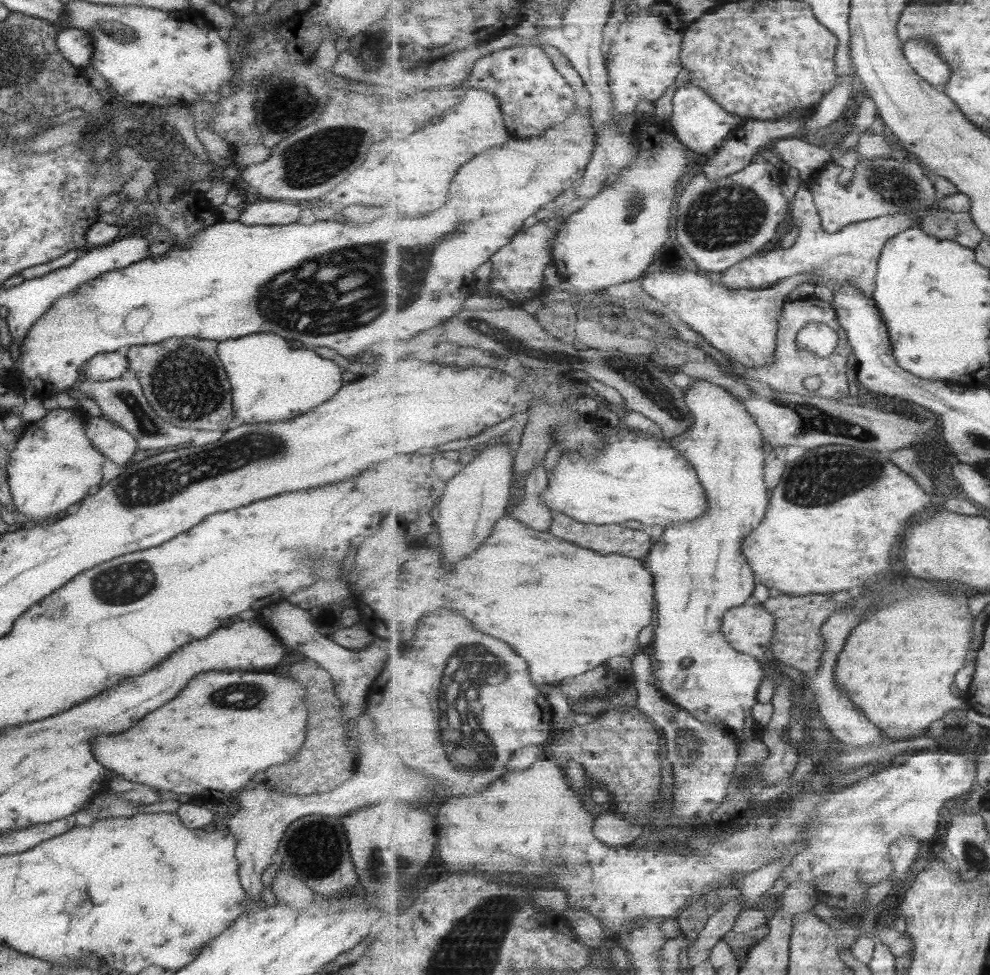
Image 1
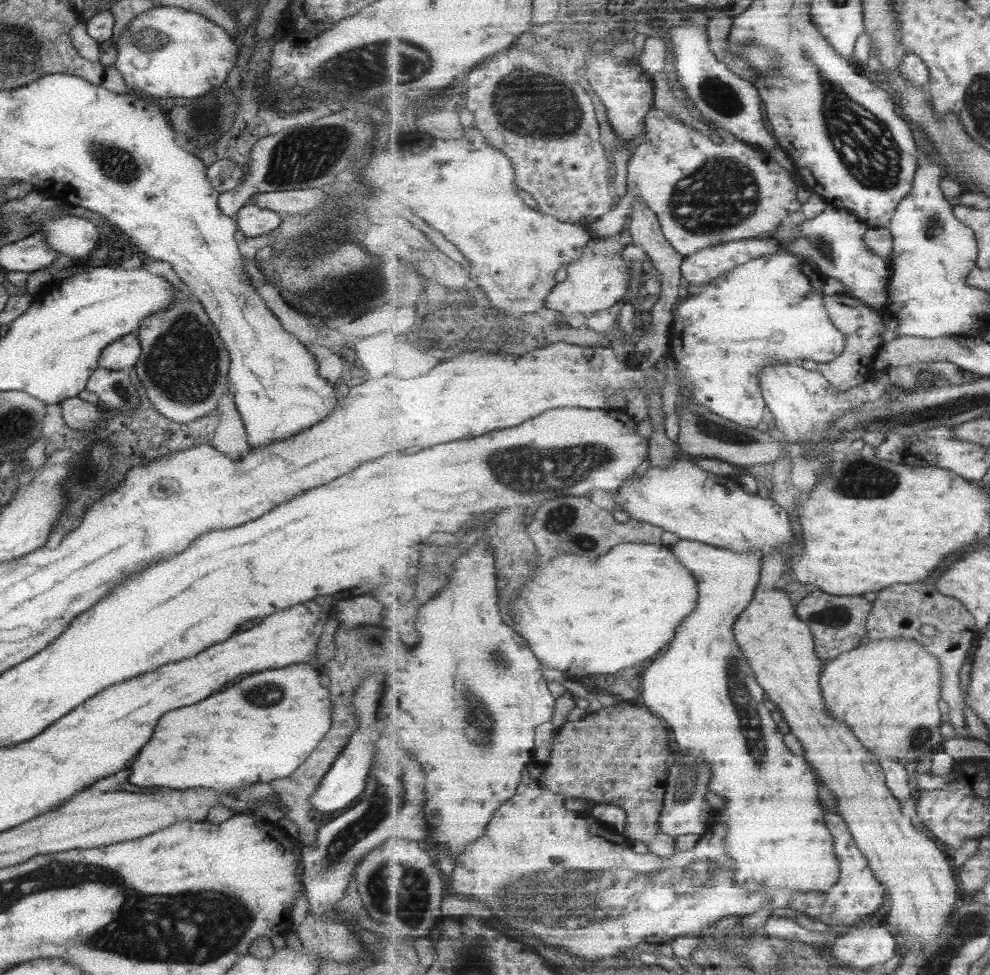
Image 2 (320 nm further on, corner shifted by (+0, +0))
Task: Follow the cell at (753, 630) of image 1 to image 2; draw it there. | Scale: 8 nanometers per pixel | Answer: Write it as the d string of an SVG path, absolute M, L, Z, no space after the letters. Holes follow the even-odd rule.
M759 585L754 599L735 623L734 635L738 645L746 653L751 668L757 674L759 685L766 690L767 697L776 703L777 709L783 713L791 732L796 734L807 750L804 756L820 776L823 785L835 796L837 810L846 821L858 847L868 858L877 881L883 882L887 887L891 902L888 924L893 930L897 930L899 935L905 936L907 941L933 941L948 925L957 904L957 880L953 866L947 854L941 848L937 848L937 844L925 832L918 831L909 818L903 816L902 804L886 783L886 772L882 769L879 757L871 753L855 736L850 725L841 723L830 712L820 685L825 661L817 656L815 637L810 624L797 616L795 605L784 591Z

